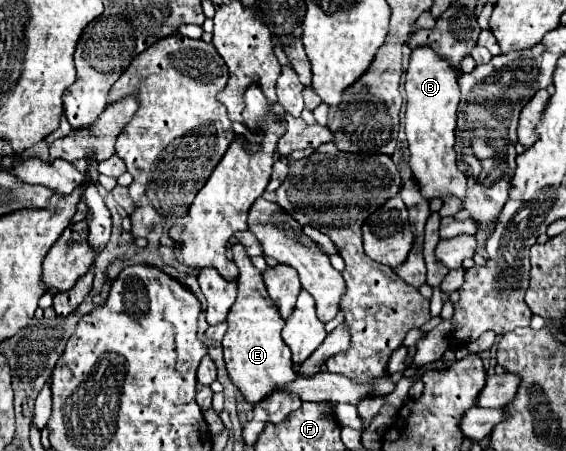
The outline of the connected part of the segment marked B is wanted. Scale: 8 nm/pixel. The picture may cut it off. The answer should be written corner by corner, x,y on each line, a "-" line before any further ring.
419,47
411,53
407,77
407,111
405,111
405,133
409,141
409,165
413,179
419,185
419,191
427,203
433,199
445,201
455,195
463,199
467,191
467,179
457,167
455,159
455,123
457,123
457,105
459,105
459,85
455,69
435,55
429,47

